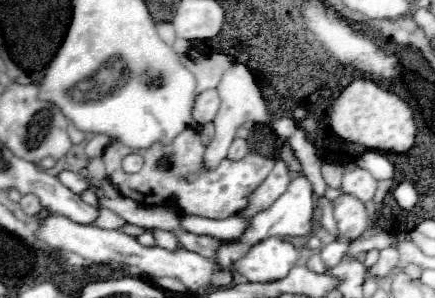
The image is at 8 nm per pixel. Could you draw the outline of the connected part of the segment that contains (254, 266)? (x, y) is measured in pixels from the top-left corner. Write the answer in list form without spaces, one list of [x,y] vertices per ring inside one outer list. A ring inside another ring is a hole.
[[[269,237],[265,241],[255,243],[231,267],[235,273],[247,277],[247,281],[273,281],[285,277],[287,271],[295,267],[297,259],[299,251],[291,243]]]

